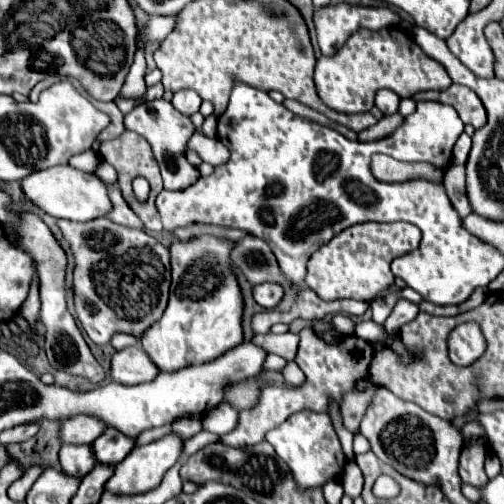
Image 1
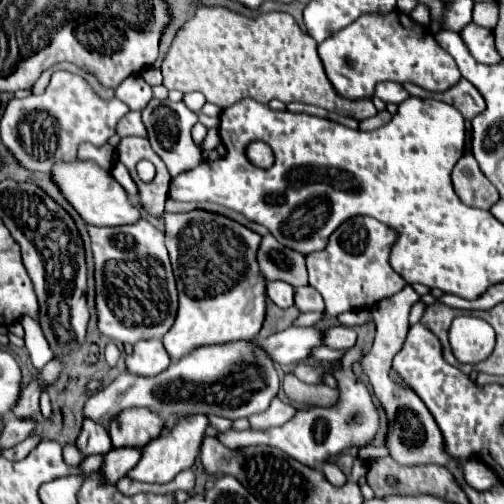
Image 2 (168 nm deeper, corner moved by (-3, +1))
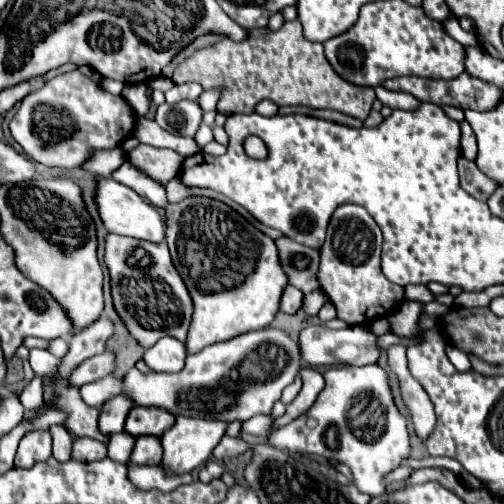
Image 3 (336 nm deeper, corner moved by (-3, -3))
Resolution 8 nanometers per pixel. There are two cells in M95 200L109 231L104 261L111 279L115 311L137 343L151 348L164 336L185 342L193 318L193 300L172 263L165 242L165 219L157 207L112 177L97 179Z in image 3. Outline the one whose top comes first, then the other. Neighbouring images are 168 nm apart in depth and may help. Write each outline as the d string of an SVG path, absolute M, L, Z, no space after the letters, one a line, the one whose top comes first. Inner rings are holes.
M99 177L95 200L99 209L99 216L109 233L129 236L130 238L137 238L137 240L147 240L152 243L165 241L165 219L160 215L157 207L138 196L132 188L116 182L112 177Z
M108 233L104 261L111 279L115 311L137 343L151 348L164 336L185 342L193 318L193 300L172 263L165 241L152 243Z

